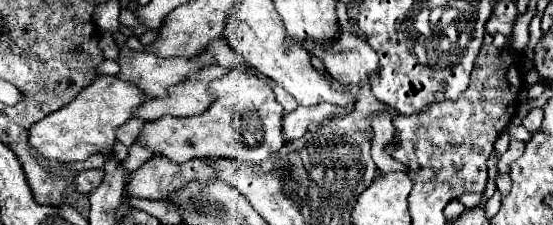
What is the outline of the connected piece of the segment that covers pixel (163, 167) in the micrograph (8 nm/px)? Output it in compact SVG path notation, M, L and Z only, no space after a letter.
M151 157L127 177L127 195L141 199L167 199L175 189L189 181L215 179L215 171L203 159L191 159L175 165L167 157Z

